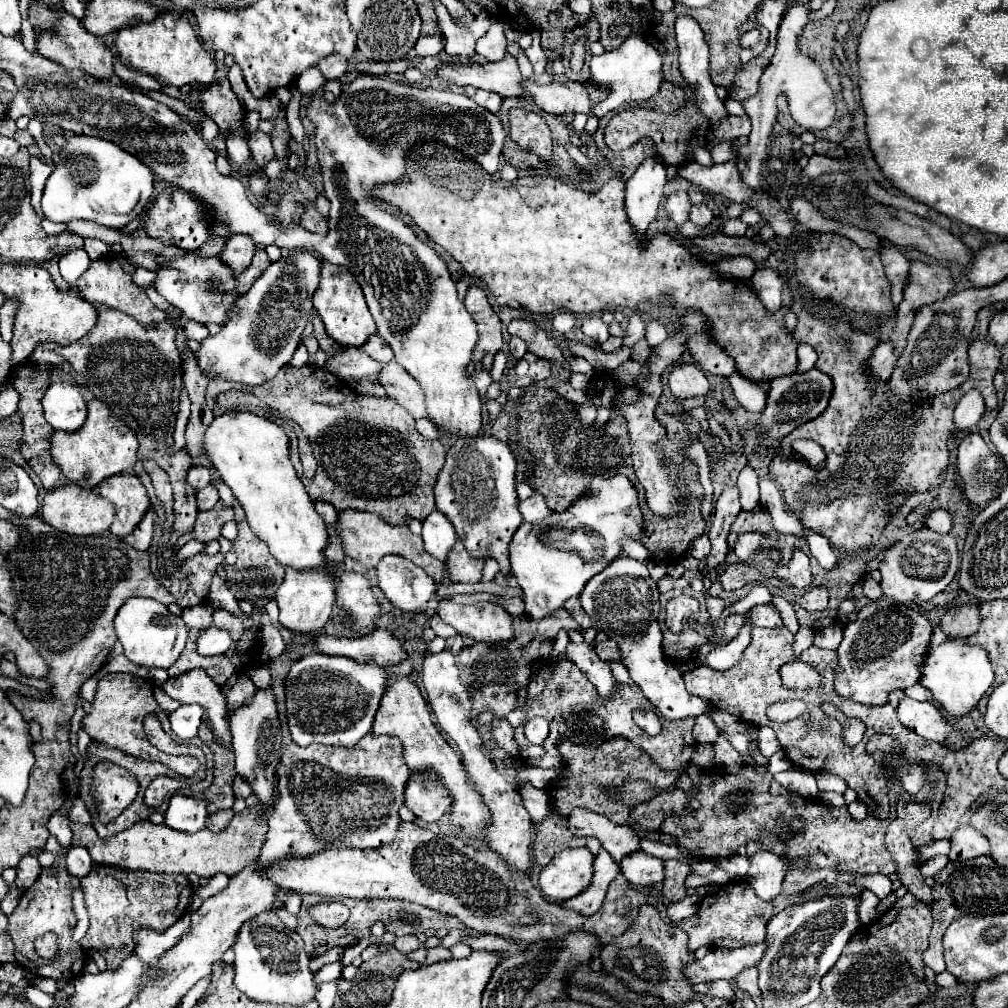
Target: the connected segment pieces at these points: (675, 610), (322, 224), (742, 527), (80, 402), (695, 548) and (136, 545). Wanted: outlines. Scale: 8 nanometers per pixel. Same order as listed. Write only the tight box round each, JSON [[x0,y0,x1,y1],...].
[[665,595,699,635],[299,207,327,235],[725,505,781,563],[41,383,87,431],[689,535,711,559],[121,509,155,551]]

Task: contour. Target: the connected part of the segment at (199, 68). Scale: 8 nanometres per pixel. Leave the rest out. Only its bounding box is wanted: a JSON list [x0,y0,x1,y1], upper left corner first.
[115,11,215,87]

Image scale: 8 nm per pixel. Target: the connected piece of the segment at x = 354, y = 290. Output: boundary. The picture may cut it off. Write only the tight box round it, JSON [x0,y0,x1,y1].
[313,261,377,347]

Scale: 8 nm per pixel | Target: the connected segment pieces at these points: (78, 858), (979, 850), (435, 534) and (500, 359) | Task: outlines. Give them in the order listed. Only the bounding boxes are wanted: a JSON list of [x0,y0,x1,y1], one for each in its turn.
[[67,847,93,877],[947,825,989,861],[423,511,457,563],[491,351,508,382]]

